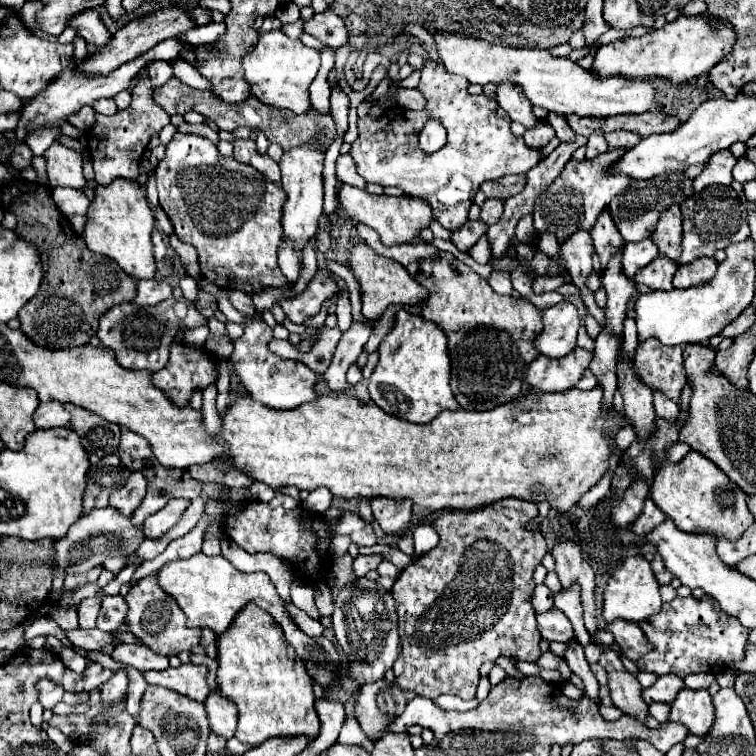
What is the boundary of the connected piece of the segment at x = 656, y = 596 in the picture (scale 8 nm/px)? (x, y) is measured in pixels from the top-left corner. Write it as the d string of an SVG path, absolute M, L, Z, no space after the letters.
M628 557L610 577L606 591L604 591L604 607L602 607L602 615L606 619L606 623L612 623L616 619L626 619L632 623L640 623L642 619L654 615L660 611L662 599L660 599L660 585L654 579L652 567L650 563L642 557Z

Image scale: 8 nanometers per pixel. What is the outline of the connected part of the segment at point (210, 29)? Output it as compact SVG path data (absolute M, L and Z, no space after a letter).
M208 23L208 25L202 25L202 27L192 29L190 33L182 33L176 39L182 41L182 43L188 43L188 45L210 43L212 39L218 39L218 35L222 35L222 31L224 31L224 25L222 23Z

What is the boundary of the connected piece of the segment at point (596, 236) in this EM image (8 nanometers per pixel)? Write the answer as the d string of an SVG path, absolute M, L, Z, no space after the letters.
M602 211L602 215L598 217L598 223L594 225L594 229L590 231L592 241L594 241L594 249L600 257L602 263L602 271L606 269L606 263L618 255L624 247L624 239L618 235L618 231L614 231L614 221L610 219L610 215L606 215L606 211Z

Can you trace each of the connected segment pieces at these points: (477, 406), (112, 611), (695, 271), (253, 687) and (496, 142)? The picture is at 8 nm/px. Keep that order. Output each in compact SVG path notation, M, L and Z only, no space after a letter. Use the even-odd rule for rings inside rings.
M354 225L360 239L366 241L368 247L372 247L378 255L388 257L396 263L400 263L422 287L426 287L428 297L422 301L422 317L436 323L448 337L448 353L450 353L450 387L460 403L462 409L470 411L488 411L502 403L508 403L510 399L520 397L526 391L526 385L522 383L522 375L530 361L534 361L540 353L532 345L534 337L542 331L542 313L526 299L514 299L512 295L498 295L488 281L484 281L480 275L476 275L468 265L458 261L448 251L438 251L432 245L426 243L402 243L394 247L382 245L378 239L378 233L366 225Z
M114 595L114 597L104 597L100 613L98 613L98 621L96 627L102 631L116 631L122 621L126 617L126 601L122 595Z
M712 257L696 259L694 263L688 263L686 267L678 267L674 275L674 287L676 289L688 289L698 283L706 283L716 275L718 263Z
M248 603L236 615L234 623L216 635L218 647L218 689L238 703L236 739L258 747L270 737L308 735L314 739L320 733L320 721L314 709L312 677L306 673L302 659L294 647L284 641L282 629L272 615L258 605Z
M428 59L422 67L422 77L420 77L420 85L418 85L418 89L426 97L426 109L420 113L410 111L410 109L388 109L378 119L372 119L370 115L358 119L358 139L352 143L352 149L350 149L356 171L368 183L378 183L384 187L388 187L388 185L400 187L408 197L424 199L432 207L434 219L450 231L454 231L454 227L460 227L462 223L466 223L468 207L474 203L474 195L478 193L478 187L484 181L500 179L510 173L514 173L514 175L528 173L534 165L540 163L540 151L530 151L530 147L526 147L522 143L522 137L512 135L510 117L506 115L506 111L502 111L502 107L498 107L498 103L488 99L486 95L470 95L464 81L466 79L462 79L460 75L452 75L442 65ZM430 117L440 119L440 123L444 123L444 127L448 131L448 143L440 151L426 155L418 147L418 135L420 135L426 119L430 119Z

